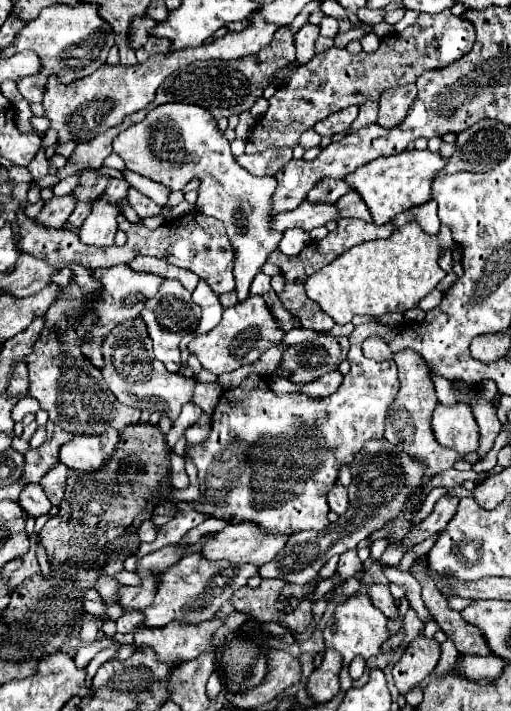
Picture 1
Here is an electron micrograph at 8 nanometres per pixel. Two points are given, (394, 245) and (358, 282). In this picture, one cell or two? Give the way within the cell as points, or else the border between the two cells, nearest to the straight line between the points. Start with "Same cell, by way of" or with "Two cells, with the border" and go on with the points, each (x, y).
Same cell, by way of (370, 263)

